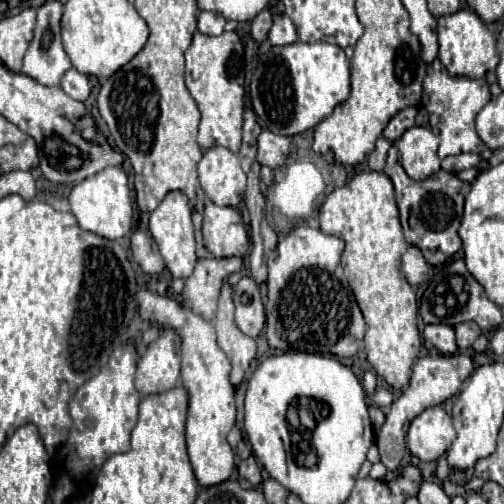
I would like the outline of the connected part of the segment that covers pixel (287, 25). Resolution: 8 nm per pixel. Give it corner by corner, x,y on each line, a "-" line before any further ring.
278,1
274,7
270,7
272,11
272,17
274,17
274,25
272,25
272,31
268,35
268,41
272,45
290,45
294,43
298,37
296,37
296,27
292,23
292,19
284,13
284,3

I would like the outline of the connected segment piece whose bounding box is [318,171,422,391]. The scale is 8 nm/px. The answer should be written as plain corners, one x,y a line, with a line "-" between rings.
376,171
354,175
352,181
326,197
318,219
324,233
336,235
346,243
342,267
368,325
364,337
368,361
374,371
398,391
410,381
412,365
422,349
422,338
418,333
416,293
400,273
400,259
408,243
402,235
390,177

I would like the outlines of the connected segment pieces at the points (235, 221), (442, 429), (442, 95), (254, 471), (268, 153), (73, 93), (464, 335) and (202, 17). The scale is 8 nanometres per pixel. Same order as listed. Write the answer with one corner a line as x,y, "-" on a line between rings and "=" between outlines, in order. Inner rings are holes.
206,201
202,237
214,257
242,257
248,251
248,233
240,211
234,207
218,207
212,201
=
434,405
416,415
408,427
406,445
422,461
436,461
456,439
450,415
442,405
=
434,59
428,65
428,75
422,83
422,107
416,117
416,125
428,127
440,137
440,147
438,147
438,157
444,159
448,155
460,155
460,153
482,153
486,145
476,133
474,119
478,111
490,101
490,91
488,83
484,79
468,79
468,77
450,77
444,65
=
248,457
248,461
240,461
238,473
240,473
240,477
248,479
252,485
260,485
262,483
262,473
260,473
260,467
258,467
254,457
=
264,129
258,135
258,153
256,153
256,161
260,165
266,165
270,169
276,169
280,165
286,163
290,151
290,139
284,135
276,135
268,129
=
74,67
68,69
68,73
64,73
60,87
64,89
66,95
70,95
76,101
86,101
88,95
90,95
90,85
88,85
86,75
78,73
=
472,321
460,323
454,329
456,329
456,343
458,343
460,351
468,351
472,347
472,343
482,335
480,327
476,323
472,323
=
200,11
200,15
198,15
198,31
206,33
206,35
224,33
224,23
226,23
226,19
214,11

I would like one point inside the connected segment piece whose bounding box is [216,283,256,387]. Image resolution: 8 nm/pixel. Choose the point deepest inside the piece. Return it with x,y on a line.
240,348

